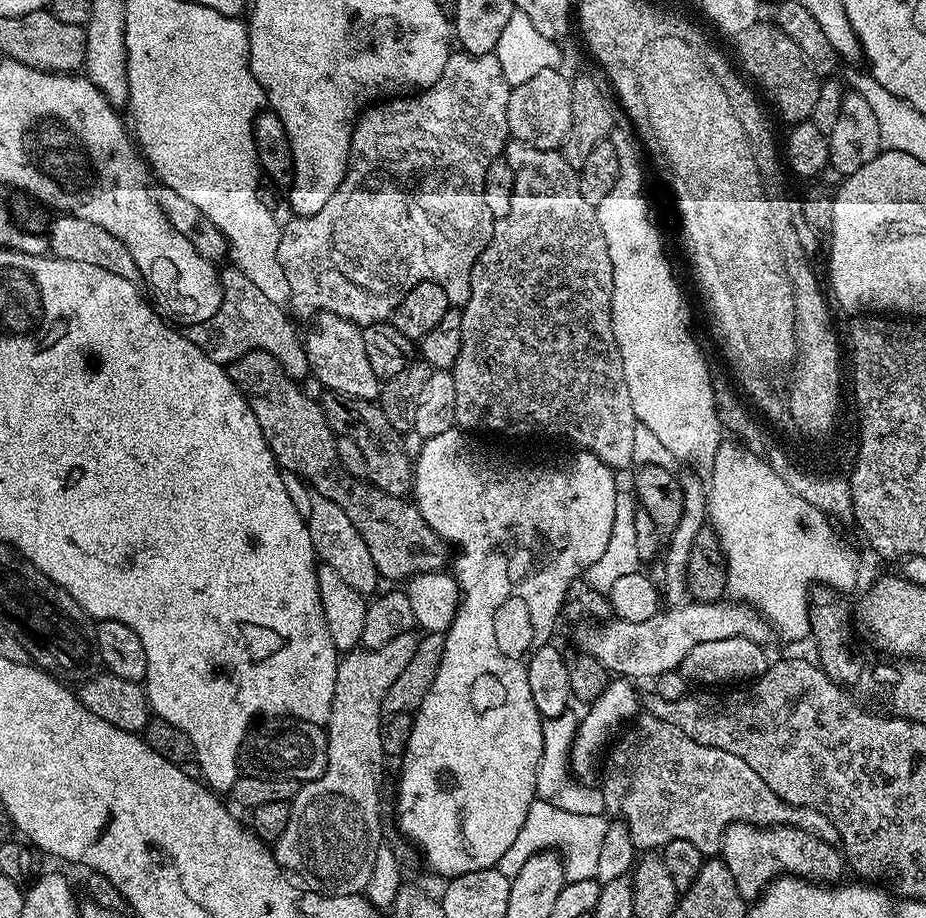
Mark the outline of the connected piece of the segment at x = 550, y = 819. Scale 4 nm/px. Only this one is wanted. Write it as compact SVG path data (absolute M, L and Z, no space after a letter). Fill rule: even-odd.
M537 798L526 812L526 819L522 822L522 828L518 837L514 838L513 845L500 857L497 868L500 873L512 879L535 853L555 850L561 854L566 882L594 878L599 852L602 850L606 830L610 827L607 820L605 815L574 814L573 811L562 810L561 807Z

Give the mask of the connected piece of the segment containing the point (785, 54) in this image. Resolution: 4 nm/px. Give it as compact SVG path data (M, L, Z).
M761 22L750 26L750 30L742 30L742 34L735 37L734 44L743 71L750 70L763 81L768 92L779 101L785 116L798 122L807 121L818 103L822 80L810 70L810 66L806 66L806 58L802 58L798 46L794 46L794 42L790 42L790 38L786 38L786 34L782 34L772 22Z

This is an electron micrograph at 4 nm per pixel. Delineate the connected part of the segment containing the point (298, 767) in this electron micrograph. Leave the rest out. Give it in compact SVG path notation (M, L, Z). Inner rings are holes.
M268 718L248 733L242 749L243 759L253 773L285 780L307 782L318 779L328 765L328 734L321 725L291 718Z

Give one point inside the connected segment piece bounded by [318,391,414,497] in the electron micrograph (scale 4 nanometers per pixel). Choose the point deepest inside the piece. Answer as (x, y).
(390, 469)

